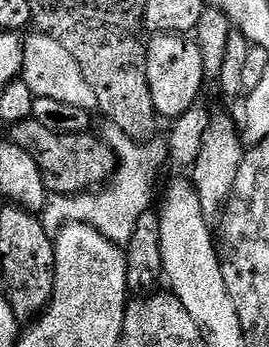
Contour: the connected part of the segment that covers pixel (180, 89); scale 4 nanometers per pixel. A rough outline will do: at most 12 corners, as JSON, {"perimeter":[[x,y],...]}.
{"perimeter":[[148,38],[158,118],[179,118],[206,88],[196,40]]}

